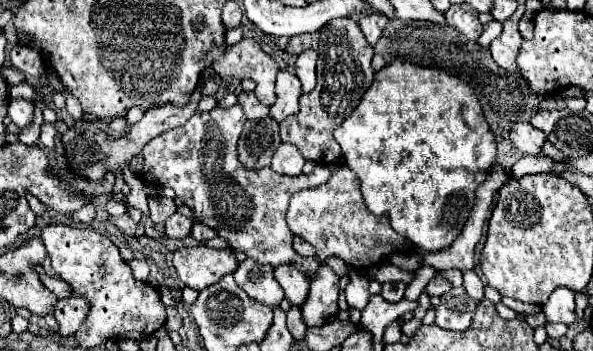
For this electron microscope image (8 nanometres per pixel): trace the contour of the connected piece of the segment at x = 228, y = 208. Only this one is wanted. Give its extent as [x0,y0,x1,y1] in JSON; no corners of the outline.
[141,102,331,278]

